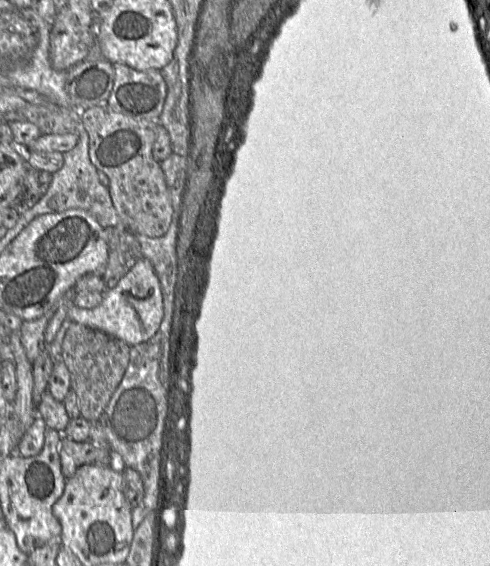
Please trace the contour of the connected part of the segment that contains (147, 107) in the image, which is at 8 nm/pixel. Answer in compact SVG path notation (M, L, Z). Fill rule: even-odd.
M114 63L114 84L107 101L113 111L158 121L167 86L160 70L138 71L127 65Z

